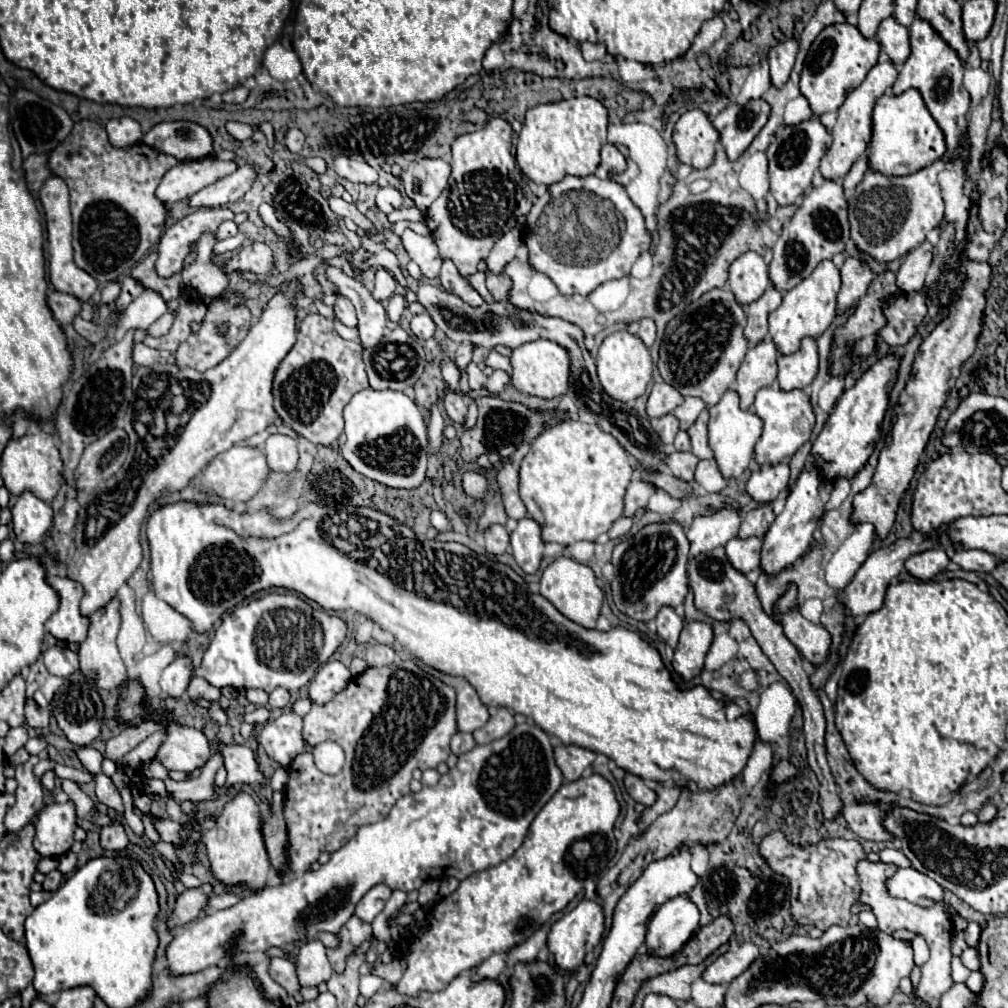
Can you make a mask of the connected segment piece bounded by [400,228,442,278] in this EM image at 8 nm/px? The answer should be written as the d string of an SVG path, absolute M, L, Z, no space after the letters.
M406 228L400 238L402 238L402 246L406 248L408 256L420 266L422 274L426 278L436 278L440 272L440 266L442 266L442 258L438 254L438 246L432 242L432 238L418 236L410 228Z

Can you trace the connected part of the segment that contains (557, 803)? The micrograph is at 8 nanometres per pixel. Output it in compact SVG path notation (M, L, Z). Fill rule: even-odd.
M600 774L568 784L564 782L538 812L524 844L510 860L462 880L458 886L458 904L454 890L428 910L426 932L412 938L408 944L404 942L400 948L404 952L406 970L392 988L406 996L438 992L456 976L482 964L490 954L510 952L526 942L554 912L566 908L588 878L598 880L602 876L602 854L604 870L616 854L612 830L618 814L620 806L614 790ZM580 842L588 842L590 850L576 850L574 846Z

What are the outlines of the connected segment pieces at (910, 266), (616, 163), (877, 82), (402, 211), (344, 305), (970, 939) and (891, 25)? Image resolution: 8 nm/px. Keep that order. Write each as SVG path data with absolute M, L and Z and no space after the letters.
M926 240L910 250L896 274L896 286L904 292L920 292L924 288L926 272L932 264L932 244Z
M614 144L602 146L602 166L610 174L620 174L626 170L626 158L620 154L620 150Z
M890 60L878 62L868 72L866 80L848 94L848 98L844 100L844 104L838 110L838 122L832 128L832 146L820 162L820 174L826 180L844 178L844 174L848 174L854 160L858 160L860 156L866 154L866 148L868 148L868 142L870 142L870 136L872 136L872 108L874 108L874 102L894 84L896 76L898 76L898 70Z
M412 206L412 208L398 208L398 210L388 214L388 222L390 224L400 222L400 220L414 220L416 222L416 220L422 220L422 214L420 214L420 210L416 206Z
M336 296L336 304L334 304L334 316L344 324L344 326L350 326L350 328L356 328L358 326L358 320L356 320L356 310L352 306L352 302L346 298L346 296Z
M970 922L964 934L968 946L978 946L978 940L980 940L980 924L978 922Z
M892 16L882 20L878 26L878 42L882 52L888 54L888 58L900 66L910 56L910 40L908 40L908 28L898 24Z

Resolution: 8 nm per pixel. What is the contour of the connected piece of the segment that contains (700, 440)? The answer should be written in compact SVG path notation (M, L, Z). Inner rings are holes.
M704 408L702 414L698 416L698 420L688 428L690 442L692 442L692 452L698 458L712 458L712 450L708 448L708 430L706 430L706 424L708 424L708 410Z

